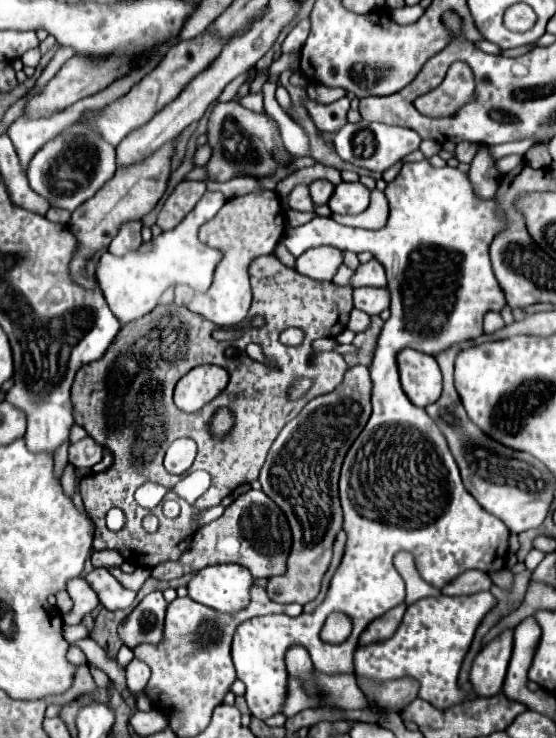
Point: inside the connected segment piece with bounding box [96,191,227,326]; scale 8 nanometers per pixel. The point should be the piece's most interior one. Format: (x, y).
(132, 285)

